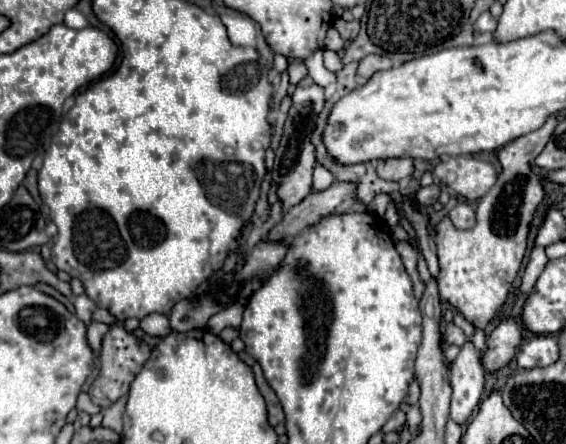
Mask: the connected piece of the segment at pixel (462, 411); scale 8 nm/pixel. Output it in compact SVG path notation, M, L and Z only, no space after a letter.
M466 341L458 357L450 365L450 383L452 383L452 405L450 417L456 423L464 423L476 405L480 403L484 389L484 365L482 353L474 347L472 341Z

